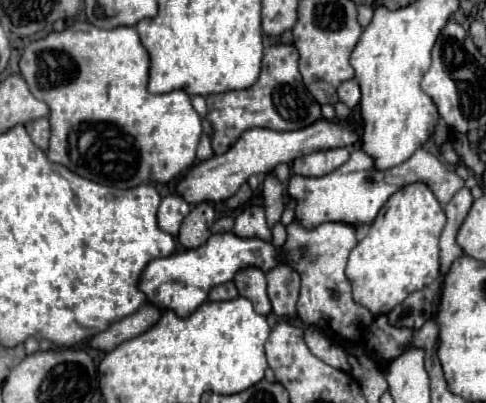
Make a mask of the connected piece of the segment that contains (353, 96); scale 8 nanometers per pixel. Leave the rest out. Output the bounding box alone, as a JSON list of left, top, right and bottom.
[337,80,361,108]

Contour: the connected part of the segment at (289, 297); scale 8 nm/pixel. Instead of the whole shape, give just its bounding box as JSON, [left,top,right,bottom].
[267,266,299,318]

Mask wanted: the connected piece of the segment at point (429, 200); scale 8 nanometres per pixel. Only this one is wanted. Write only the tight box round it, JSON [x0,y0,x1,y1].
[347,182,445,316]

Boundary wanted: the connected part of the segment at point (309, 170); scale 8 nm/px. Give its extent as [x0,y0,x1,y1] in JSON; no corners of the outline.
[291,148,351,176]

